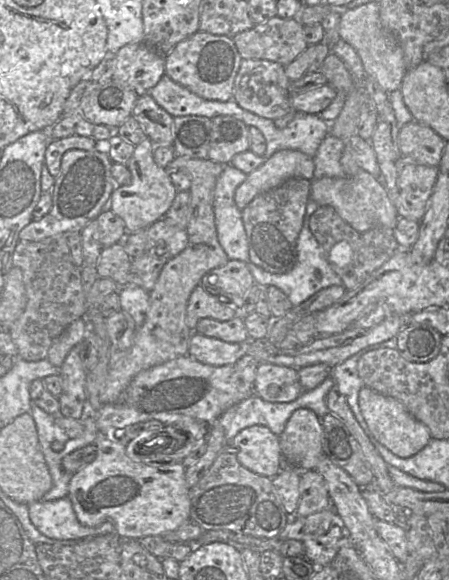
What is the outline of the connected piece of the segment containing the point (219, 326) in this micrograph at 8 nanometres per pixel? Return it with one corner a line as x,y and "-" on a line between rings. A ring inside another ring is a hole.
236,316
227,321
202,319
196,325
194,332
229,343
241,343
249,340
249,334
242,316

